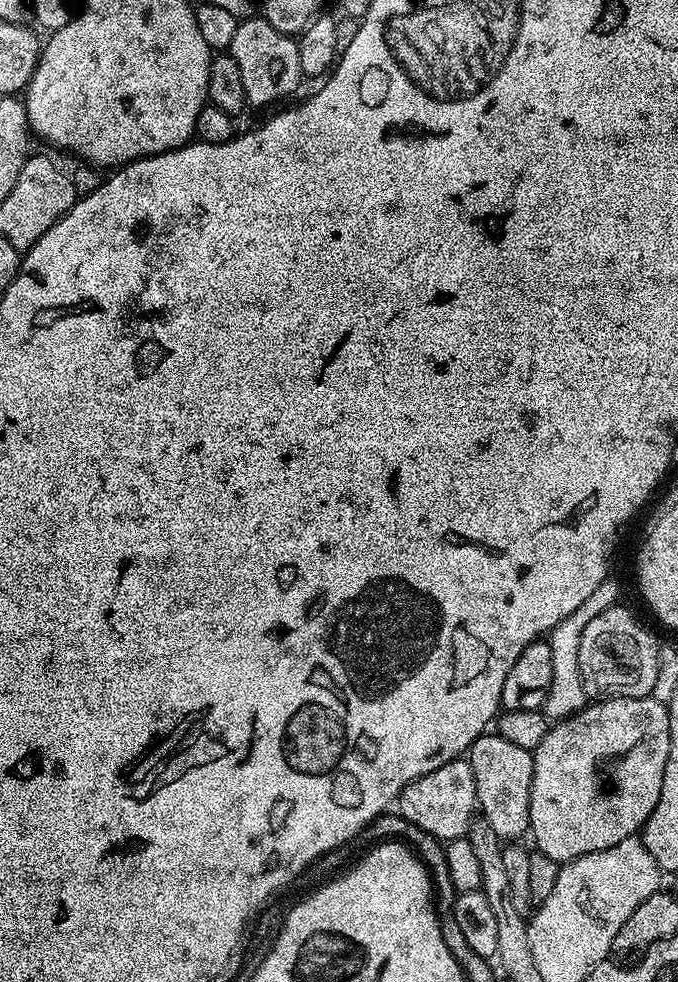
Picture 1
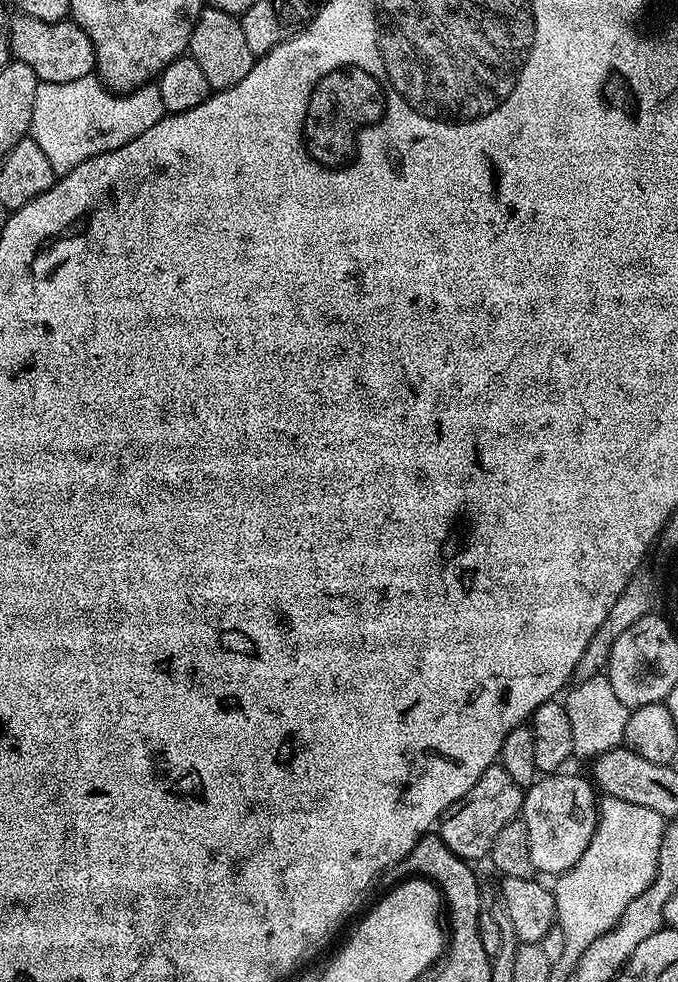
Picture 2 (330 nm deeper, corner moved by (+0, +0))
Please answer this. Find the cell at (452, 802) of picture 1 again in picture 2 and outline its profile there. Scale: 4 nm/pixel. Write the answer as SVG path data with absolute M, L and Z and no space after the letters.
M499 762L489 766L486 774L482 774L482 778L478 778L478 782L474 782L474 786L470 786L470 790L466 790L466 794L462 794L462 798L458 798L458 802L449 806L440 817L438 834L442 842L466 861L477 862L483 856L485 859L491 853L494 838L498 838L502 826L521 815L525 789L522 784L520 788L520 782L517 777L506 774Z

